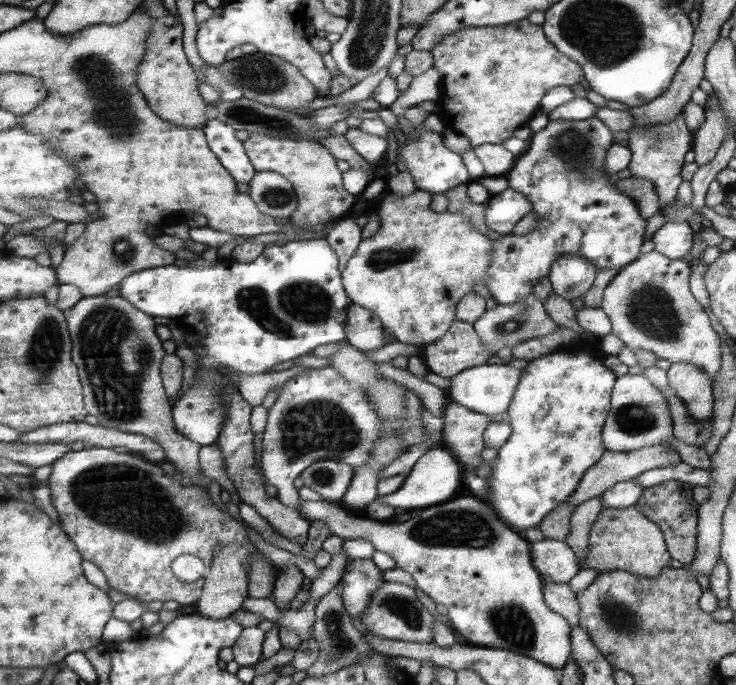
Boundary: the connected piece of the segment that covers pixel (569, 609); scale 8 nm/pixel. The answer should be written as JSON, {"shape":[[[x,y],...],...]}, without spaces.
{"shape":[[[546,584],[546,605],[558,613],[568,621],[568,624],[573,629],[579,626],[580,606],[577,600],[576,593],[572,592],[567,584]]]}

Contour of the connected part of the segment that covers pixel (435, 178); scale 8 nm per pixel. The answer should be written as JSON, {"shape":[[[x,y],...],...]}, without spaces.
{"shape":[[[421,127],[417,129],[421,133],[420,137],[416,141],[411,141],[407,138],[406,145],[404,147],[400,145],[397,152],[405,163],[406,168],[411,172],[418,189],[427,190],[433,195],[445,193],[459,184],[472,182],[464,158],[460,158],[458,153],[446,148],[441,133],[426,131]]]}

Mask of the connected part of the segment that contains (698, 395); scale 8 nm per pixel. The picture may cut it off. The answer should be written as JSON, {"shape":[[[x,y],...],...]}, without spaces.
{"shape":[[[672,363],[667,370],[669,385],[702,424],[712,417],[715,396],[711,376],[692,363]]]}

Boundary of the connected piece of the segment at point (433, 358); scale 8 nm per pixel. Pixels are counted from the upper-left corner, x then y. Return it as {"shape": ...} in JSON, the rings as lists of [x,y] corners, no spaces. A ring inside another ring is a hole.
{"shape":[[[461,320],[454,321],[440,340],[425,345],[421,354],[429,370],[444,378],[480,366],[490,357],[473,325]]]}

